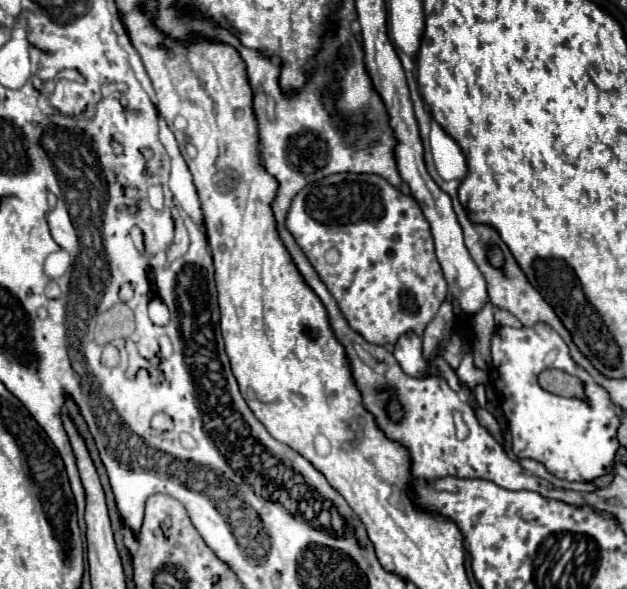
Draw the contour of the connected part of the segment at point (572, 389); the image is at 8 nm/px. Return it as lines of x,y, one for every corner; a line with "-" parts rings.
545,370
539,376
539,384
559,396
573,396
573,398
585,398
583,396
583,384
575,376
561,372
561,370

